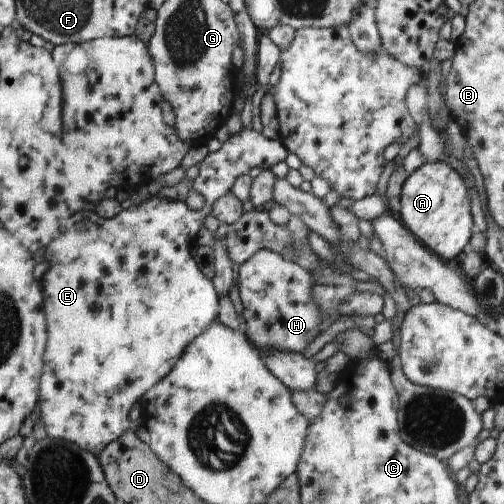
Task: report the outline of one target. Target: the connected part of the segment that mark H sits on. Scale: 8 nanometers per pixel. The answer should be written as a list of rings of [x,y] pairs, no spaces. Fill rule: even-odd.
[[[266,249],[257,253],[238,267],[239,294],[243,304],[243,319],[248,340],[259,352],[284,349],[301,353],[322,332],[318,327],[321,308],[313,299],[312,275],[282,254]]]

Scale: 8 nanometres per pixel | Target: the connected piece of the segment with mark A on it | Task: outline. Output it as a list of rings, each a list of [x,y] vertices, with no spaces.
[[[444,161],[424,163],[410,173],[399,194],[399,212],[404,226],[423,242],[424,247],[445,262],[460,258],[476,229],[470,215],[471,197],[465,181],[454,167]]]

